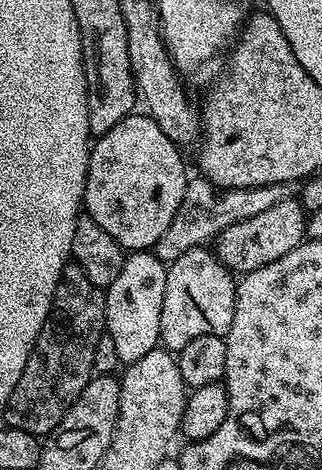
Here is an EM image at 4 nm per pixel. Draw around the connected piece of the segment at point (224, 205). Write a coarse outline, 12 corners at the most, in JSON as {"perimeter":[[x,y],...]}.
{"perimeter":[[189,182],[154,254],[170,265],[221,231],[297,194],[296,183],[234,189]]}

